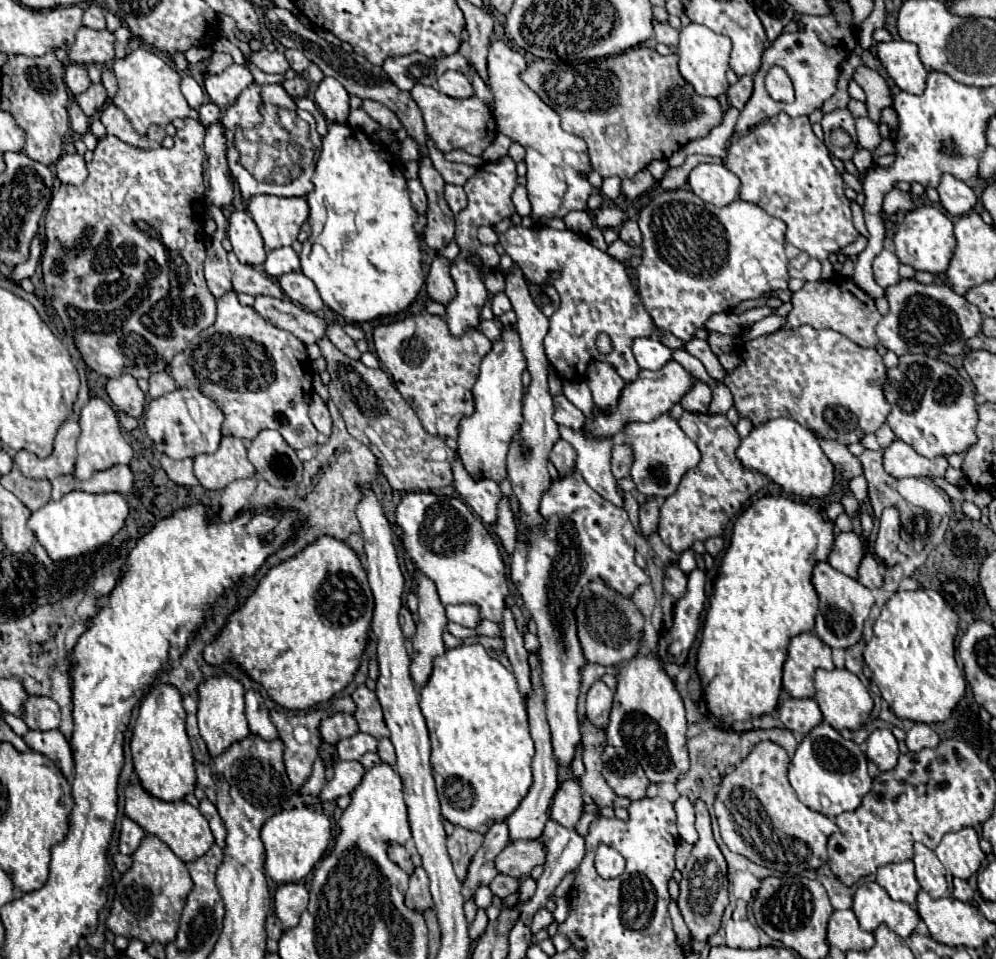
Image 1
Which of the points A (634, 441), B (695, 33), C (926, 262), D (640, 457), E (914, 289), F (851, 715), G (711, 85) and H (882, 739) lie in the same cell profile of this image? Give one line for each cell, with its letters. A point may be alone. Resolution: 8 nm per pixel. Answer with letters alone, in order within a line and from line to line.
A D
B G
C
E
F
H

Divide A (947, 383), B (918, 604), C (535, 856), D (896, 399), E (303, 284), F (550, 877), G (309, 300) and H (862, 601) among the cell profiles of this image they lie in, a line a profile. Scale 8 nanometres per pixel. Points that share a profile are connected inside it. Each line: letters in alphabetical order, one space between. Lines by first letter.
A D
B
C
E G
F
H

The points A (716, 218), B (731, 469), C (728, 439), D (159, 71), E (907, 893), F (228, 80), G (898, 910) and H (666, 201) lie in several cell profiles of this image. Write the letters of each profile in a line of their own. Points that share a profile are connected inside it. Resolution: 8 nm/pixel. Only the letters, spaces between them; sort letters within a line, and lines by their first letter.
A H
B C
D
E
F
G

